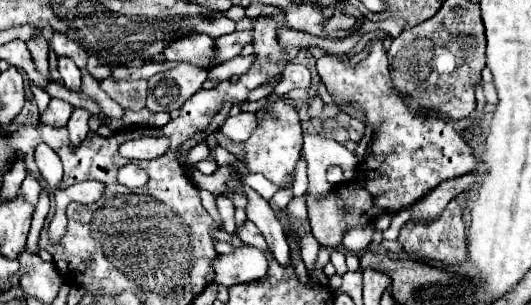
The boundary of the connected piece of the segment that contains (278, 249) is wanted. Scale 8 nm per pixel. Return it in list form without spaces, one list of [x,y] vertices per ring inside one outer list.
[[[238,187],[238,189],[234,189],[234,193],[246,195],[246,199],[248,199],[248,203],[246,203],[248,219],[264,235],[268,249],[272,251],[274,259],[280,265],[288,265],[290,263],[290,247],[288,247],[288,241],[286,241],[286,233],[284,233],[282,223],[276,217],[276,211],[270,207],[270,203],[250,187]]]

